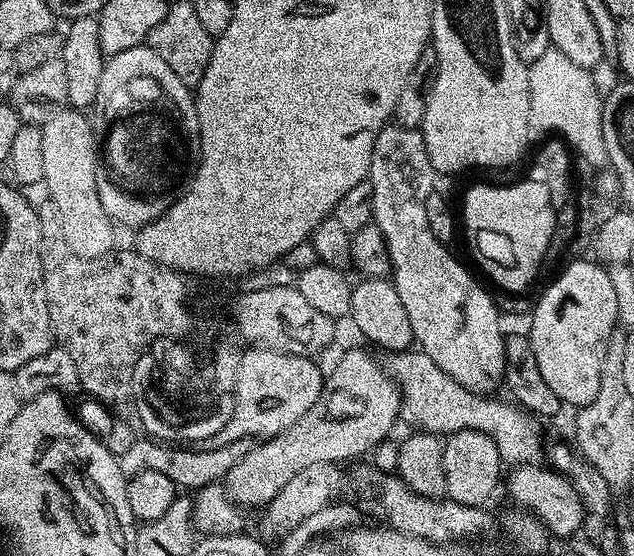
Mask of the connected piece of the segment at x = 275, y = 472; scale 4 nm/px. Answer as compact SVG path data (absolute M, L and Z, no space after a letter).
M348 350L325 378L320 399L316 399L316 403L312 403L312 407L304 411L304 415L300 415L292 427L255 444L253 451L244 455L244 459L240 459L240 463L236 463L236 467L226 473L224 486L227 496L239 507L265 507L290 479L312 463L338 465L342 461L354 461L372 452L393 431L394 424L399 424L402 408L402 394L395 378L383 366L382 369L364 350Z

